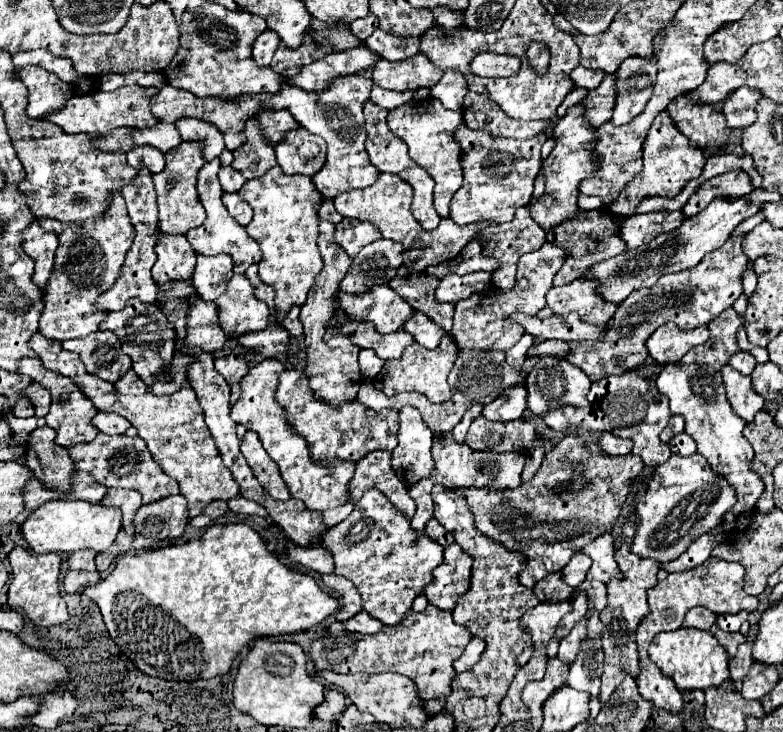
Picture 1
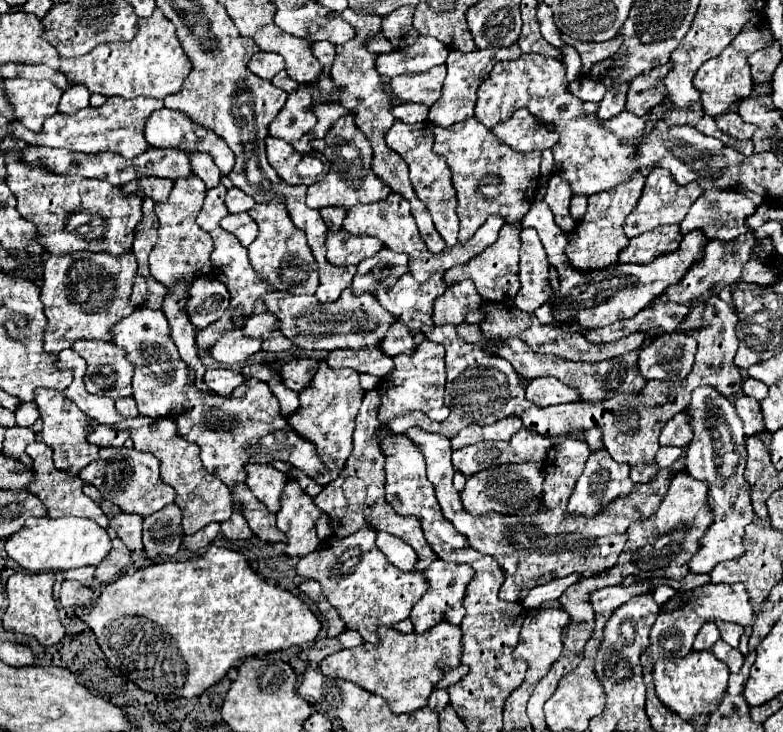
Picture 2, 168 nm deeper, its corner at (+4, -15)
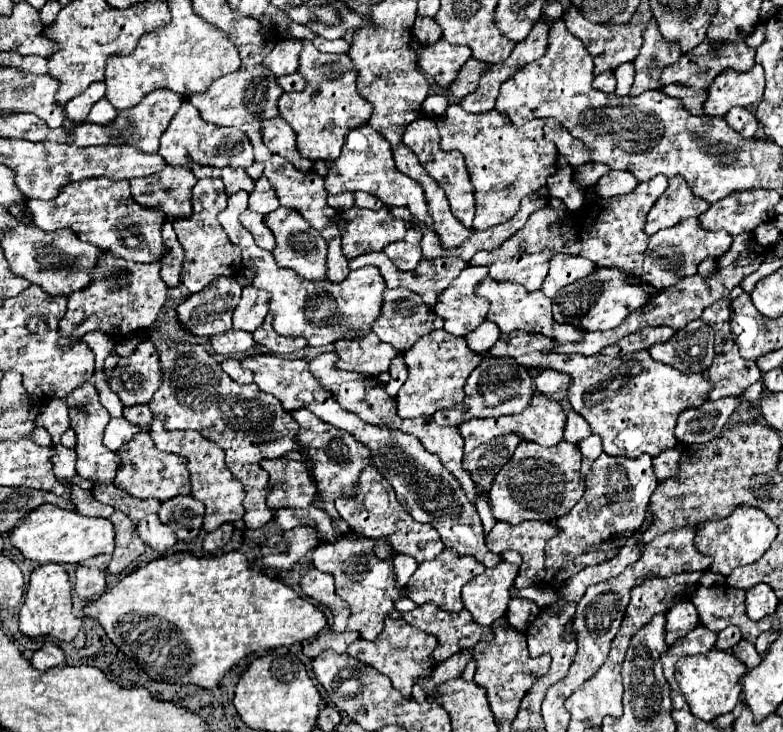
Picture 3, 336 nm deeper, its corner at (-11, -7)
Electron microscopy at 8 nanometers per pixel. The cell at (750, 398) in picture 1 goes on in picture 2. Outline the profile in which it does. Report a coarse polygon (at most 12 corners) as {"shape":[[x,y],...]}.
{"shape":[[747,395],[735,399],[745,435],[765,433],[761,405]]}

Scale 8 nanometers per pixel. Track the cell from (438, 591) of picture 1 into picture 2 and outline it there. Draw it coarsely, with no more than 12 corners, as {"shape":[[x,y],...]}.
{"shape":[[433,561],[429,591],[411,611],[417,633],[441,621],[461,625],[475,571]]}

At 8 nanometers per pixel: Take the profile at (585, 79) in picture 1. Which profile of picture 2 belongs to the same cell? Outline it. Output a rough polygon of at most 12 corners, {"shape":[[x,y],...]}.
{"shape":[[577,77],[569,91],[581,101],[599,103],[605,85],[597,79]]}

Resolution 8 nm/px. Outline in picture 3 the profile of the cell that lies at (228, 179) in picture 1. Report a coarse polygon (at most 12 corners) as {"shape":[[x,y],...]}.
{"shape":[[266,177],[254,183],[248,209],[266,215],[280,207]]}

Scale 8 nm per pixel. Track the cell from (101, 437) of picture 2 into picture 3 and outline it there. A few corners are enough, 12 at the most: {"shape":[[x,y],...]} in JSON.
{"shape":[[124,417],[110,419],[104,445],[118,451],[140,427]]}

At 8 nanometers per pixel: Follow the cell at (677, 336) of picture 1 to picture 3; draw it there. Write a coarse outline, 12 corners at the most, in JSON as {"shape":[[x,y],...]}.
{"shape":[[700,319],[648,353],[684,373],[712,365],[714,335]]}

